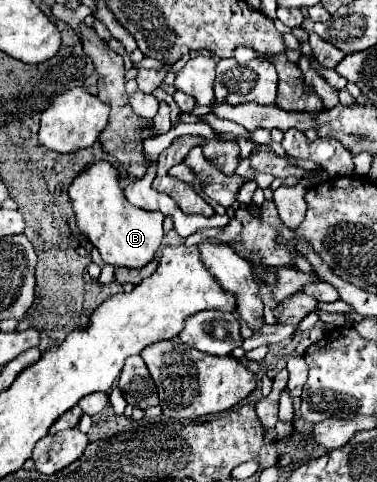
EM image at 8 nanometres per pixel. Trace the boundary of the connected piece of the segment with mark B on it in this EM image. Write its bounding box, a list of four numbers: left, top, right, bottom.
[69,161,163,269]

